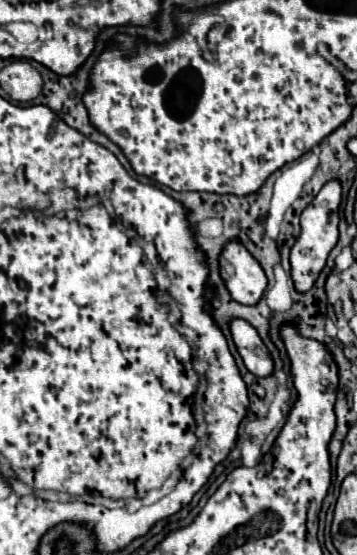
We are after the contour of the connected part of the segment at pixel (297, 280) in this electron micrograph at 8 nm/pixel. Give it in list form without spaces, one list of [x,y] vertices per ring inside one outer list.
[[[332,180],[326,183],[315,196],[312,203],[301,213],[300,238],[290,250],[290,262],[292,262],[292,280],[294,288],[298,292],[308,292],[312,284],[316,282],[318,274],[326,266],[326,258],[334,244],[338,242],[338,206],[340,206],[340,182]]]

